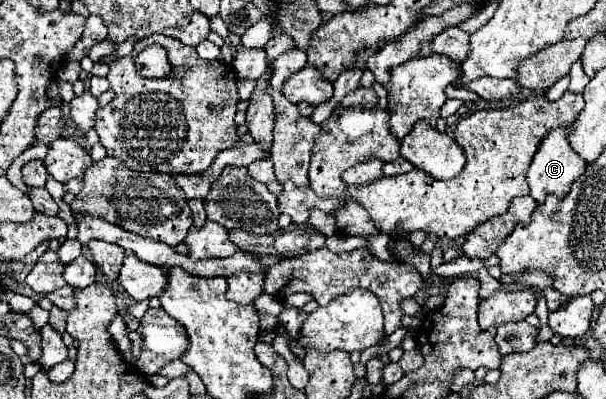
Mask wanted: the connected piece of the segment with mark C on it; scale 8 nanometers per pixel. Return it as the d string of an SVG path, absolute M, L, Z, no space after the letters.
M572 123L562 125L552 129L544 141L538 147L538 153L534 155L534 161L528 169L528 185L530 185L530 195L536 199L536 203L544 203L548 193L556 193L558 197L564 197L568 193L568 187L586 171L588 161L584 161L582 157L576 155L576 151L572 149L570 141L568 141L568 133L572 133Z

